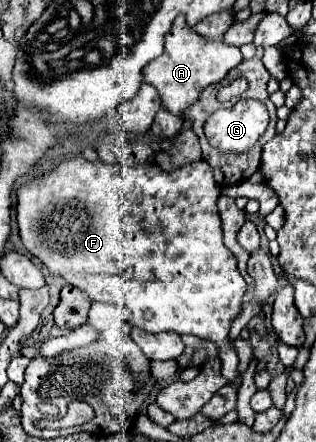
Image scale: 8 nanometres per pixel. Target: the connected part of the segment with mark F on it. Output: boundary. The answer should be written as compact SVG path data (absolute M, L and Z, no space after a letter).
M72 157L18 189L18 235L24 249L38 257L54 275L82 289L92 301L122 307L134 327L150 333L190 333L212 341L222 361L222 376L232 383L238 357L228 331L240 311L246 281L236 267L236 257L222 243L222 223L216 209L220 189L206 161L192 161L174 171L162 171L156 163L114 165Z

